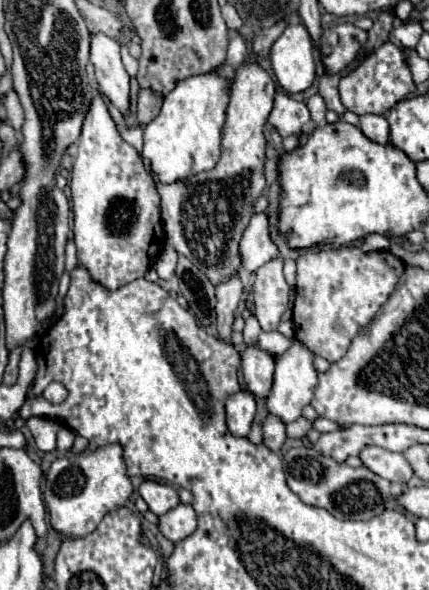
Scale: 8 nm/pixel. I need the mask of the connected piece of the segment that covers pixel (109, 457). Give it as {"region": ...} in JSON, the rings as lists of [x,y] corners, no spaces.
{"region":[[[107,444],[95,448],[93,452],[91,450],[83,450],[79,454],[69,452],[63,458],[57,458],[47,472],[43,500],[49,506],[51,526],[55,530],[61,536],[81,538],[93,532],[107,512],[125,506],[131,494],[133,484],[127,474],[123,448],[119,444]]]}

